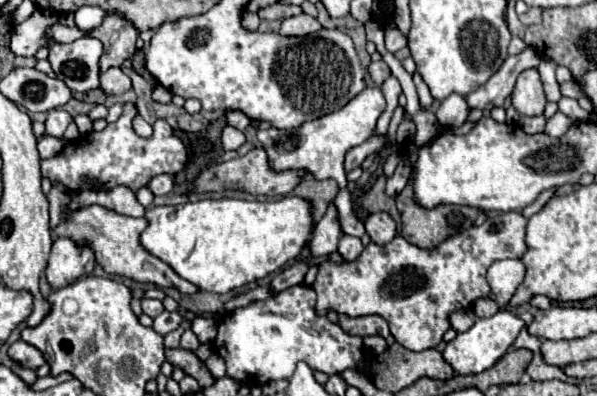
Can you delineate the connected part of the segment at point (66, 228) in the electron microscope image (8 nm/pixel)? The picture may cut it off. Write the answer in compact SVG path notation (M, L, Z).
M88 206L78 212L70 212L60 226L56 228L58 236L68 236L78 244L90 244L96 252L96 260L108 274L120 274L136 282L144 284L156 284L160 288L172 286L180 290L182 294L196 294L198 288L190 284L188 280L180 278L166 262L160 258L152 256L142 244L140 244L140 234L148 228L146 218L130 218L130 216L120 216L112 210L106 210L102 206Z

